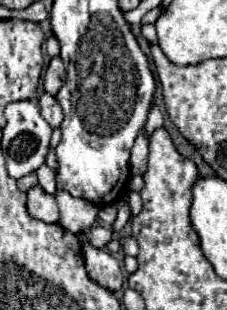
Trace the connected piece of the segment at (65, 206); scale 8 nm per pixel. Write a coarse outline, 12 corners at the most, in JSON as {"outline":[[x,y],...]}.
{"outline":[[55,193],[59,223],[77,235],[95,223],[95,203]]}

